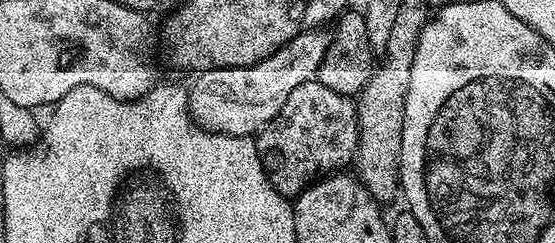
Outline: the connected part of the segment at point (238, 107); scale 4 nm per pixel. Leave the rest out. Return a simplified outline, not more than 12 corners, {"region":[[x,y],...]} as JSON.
{"region":[[331,33],[297,34],[265,59],[205,69],[193,120],[251,137],[319,76]]}

